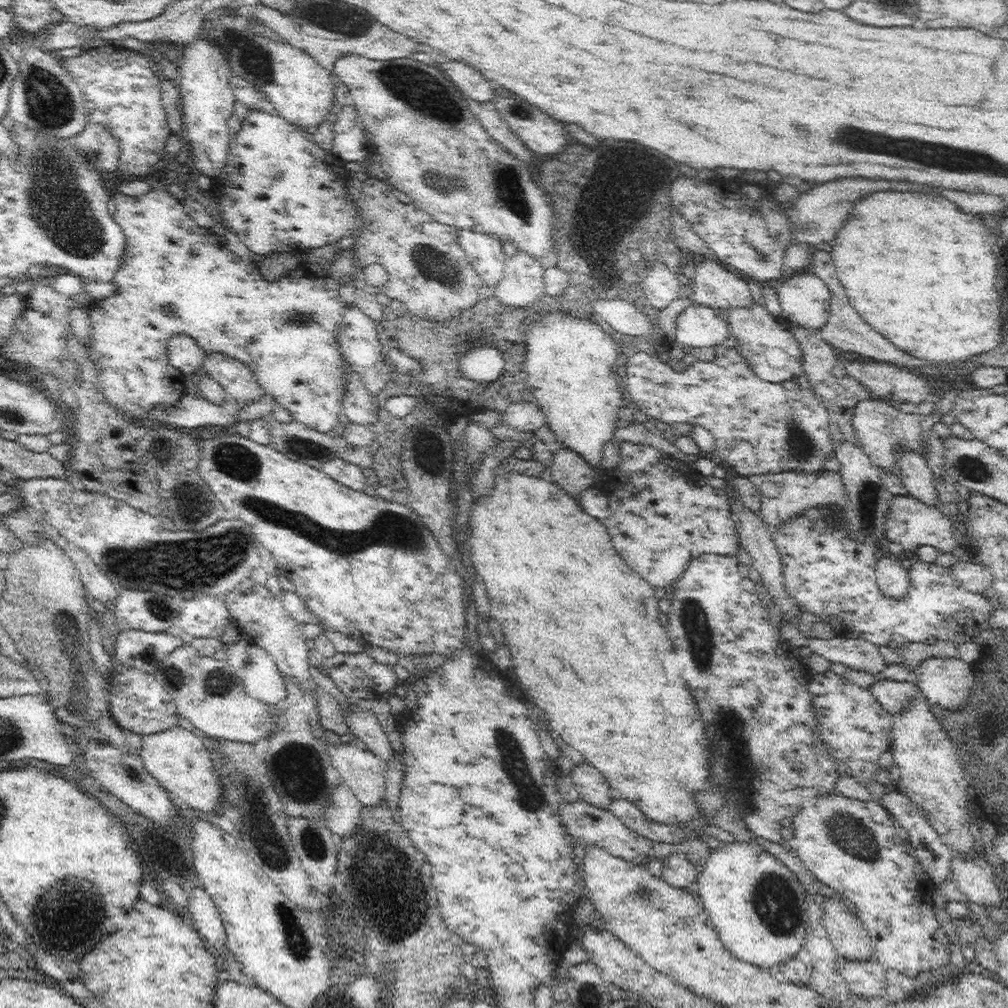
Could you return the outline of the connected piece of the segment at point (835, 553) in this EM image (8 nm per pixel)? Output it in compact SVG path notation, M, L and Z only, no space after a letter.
M818 506L809 512L794 514L792 518L788 518L783 523L772 530L772 538L776 545L780 560L782 563L782 585L784 585L784 591L787 596L793 601L796 611L808 612L808 614L814 614L818 620L826 622L832 626L832 630L836 634L842 634L848 638L862 638L869 640L880 647L892 647L900 649L907 644L925 643L928 638L937 638L938 641L952 642L952 644L962 646L966 642L980 642L984 641L988 636L992 634L993 622L997 621L993 616L997 613L998 608L1002 607L998 602L992 600L988 596L987 592L982 593L978 590L970 590L969 586L965 586L965 582L961 582L960 578L957 578L956 571L952 567L942 566L938 562L924 562L920 559L910 557L907 562L907 571L910 581L910 587L906 595L902 597L890 597L886 593L881 592L881 587L877 583L877 574L875 573L876 561L874 558L874 552L877 548L872 542L866 542L865 539L858 539L856 534L853 534L853 530L850 530L849 522L843 509L833 509L826 506Z

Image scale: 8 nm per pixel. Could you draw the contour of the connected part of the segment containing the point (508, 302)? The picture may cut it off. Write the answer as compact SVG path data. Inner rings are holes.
M518 252L512 258L508 258L502 280L489 293L498 298L498 301L503 306L510 308L530 308L532 304L536 304L540 298L546 295L542 278L545 266L543 263L536 262L532 257Z

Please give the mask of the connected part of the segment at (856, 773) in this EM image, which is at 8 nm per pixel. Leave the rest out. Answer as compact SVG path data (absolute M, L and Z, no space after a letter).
M830 668L814 675L808 682L808 690L810 690L810 726L812 726L810 734L814 736L815 744L826 746L824 752L828 752L827 756L834 761L834 766L841 775L850 775L850 779L854 779L859 785L876 786L878 784L876 772L881 769L880 754L891 748L895 718L877 701L871 686L858 686L843 673L836 674Z

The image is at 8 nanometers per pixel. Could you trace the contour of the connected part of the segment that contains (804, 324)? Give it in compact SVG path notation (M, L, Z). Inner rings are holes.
M813 271L779 282L775 292L782 309L779 319L786 321L791 329L816 331L828 322L831 310L830 291Z

